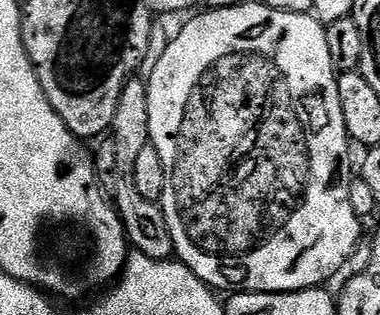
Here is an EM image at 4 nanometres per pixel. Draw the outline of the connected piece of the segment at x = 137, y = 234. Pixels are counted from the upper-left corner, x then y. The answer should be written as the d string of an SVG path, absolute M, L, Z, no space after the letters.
M143 77L129 78L126 88L122 90L122 96L118 100L118 112L114 112L110 141L114 144L117 161L114 181L110 186L110 197L124 225L128 245L135 253L150 256L150 260L169 261L175 255L176 249L170 236L170 224L166 224L164 210L159 201L142 196L138 188L134 188L134 163L138 160L142 148L150 144L150 100L148 84Z

